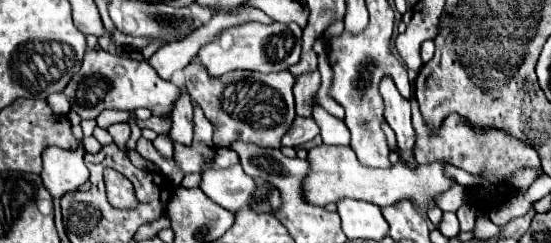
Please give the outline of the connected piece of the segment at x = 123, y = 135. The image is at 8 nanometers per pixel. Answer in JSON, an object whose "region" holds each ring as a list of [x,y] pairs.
{"region":[[[117,123],[117,125],[111,125],[107,131],[113,135],[115,143],[117,143],[121,149],[125,149],[125,143],[127,143],[127,139],[129,139],[129,135],[131,135],[129,125],[127,125],[127,123]]]}

